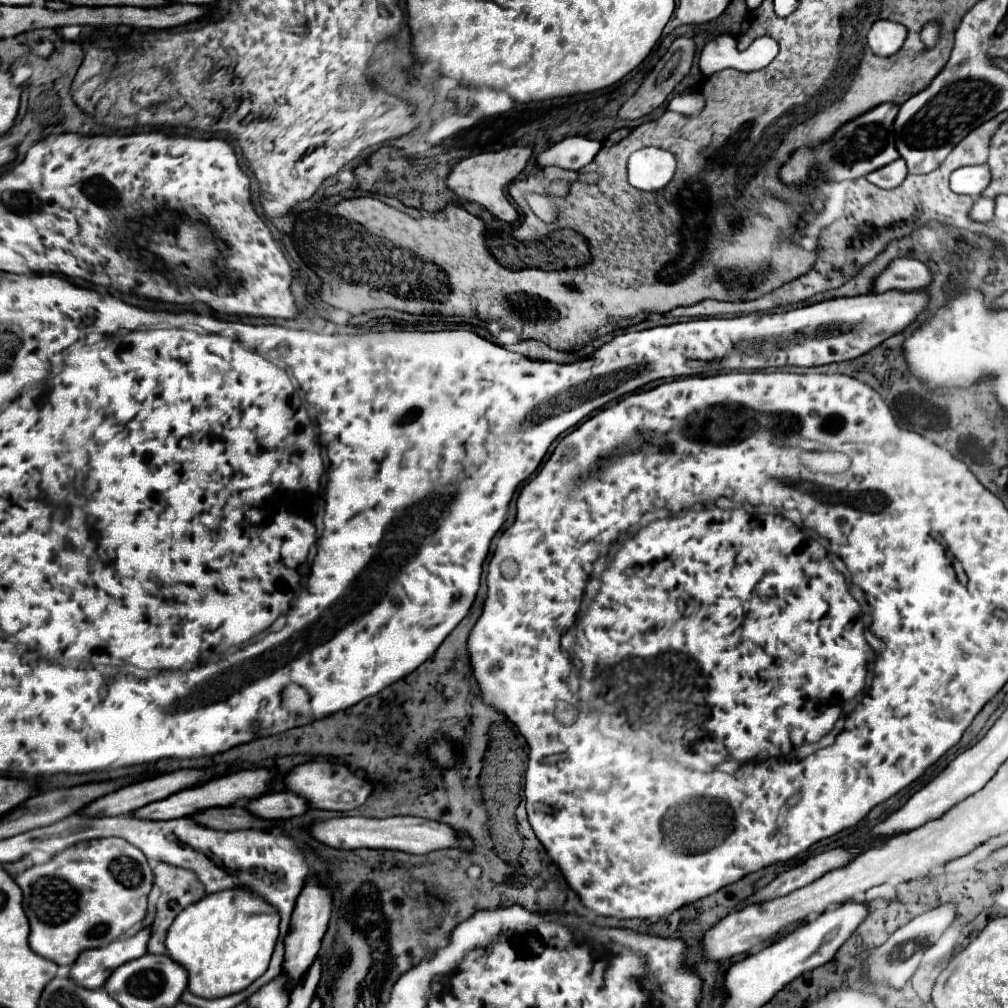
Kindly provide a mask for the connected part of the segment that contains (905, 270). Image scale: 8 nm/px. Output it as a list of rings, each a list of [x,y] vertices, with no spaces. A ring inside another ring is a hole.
[[[897,258],[893,260],[875,280],[875,292],[887,292],[887,290],[915,290],[925,288],[931,284],[931,272],[929,268],[911,258]]]

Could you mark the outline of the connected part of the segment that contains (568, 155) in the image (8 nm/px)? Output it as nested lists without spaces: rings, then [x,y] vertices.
[[[571,136],[539,154],[539,166],[561,166],[571,170],[581,170],[587,162],[595,158],[601,144],[597,140],[589,140],[583,136]]]

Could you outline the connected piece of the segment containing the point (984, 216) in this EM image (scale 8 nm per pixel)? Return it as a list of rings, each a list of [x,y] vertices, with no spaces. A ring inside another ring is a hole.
[[[981,197],[977,202],[975,202],[971,216],[973,216],[973,220],[976,222],[986,223],[994,217],[994,211],[995,199],[990,197]]]

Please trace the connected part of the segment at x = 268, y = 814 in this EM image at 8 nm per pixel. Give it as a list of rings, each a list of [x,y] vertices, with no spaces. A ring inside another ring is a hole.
[[[275,792],[275,794],[265,794],[263,798],[257,798],[247,804],[247,810],[269,820],[285,820],[303,814],[309,808],[309,802],[295,794],[295,792]]]

